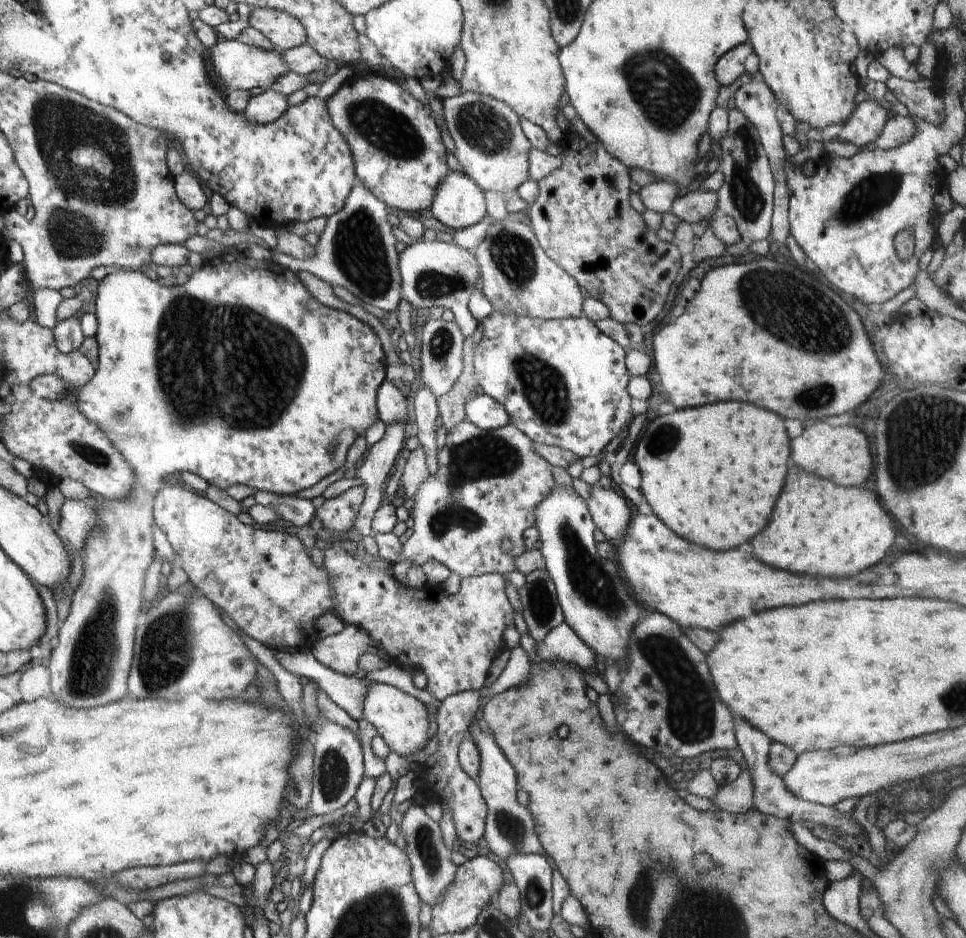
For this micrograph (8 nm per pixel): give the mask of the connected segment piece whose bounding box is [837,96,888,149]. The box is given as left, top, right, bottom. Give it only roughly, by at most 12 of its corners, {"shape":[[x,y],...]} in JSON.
{"shape":[[868,96],[842,125],[837,139],[862,149],[875,142],[888,120]]}

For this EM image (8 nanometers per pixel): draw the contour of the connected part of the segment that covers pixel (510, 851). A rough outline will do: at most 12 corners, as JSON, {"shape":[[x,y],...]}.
{"shape":[[478,721],[488,854],[545,855],[514,768]]}

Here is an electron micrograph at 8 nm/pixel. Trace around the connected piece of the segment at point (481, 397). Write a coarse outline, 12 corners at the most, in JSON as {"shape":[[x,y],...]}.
{"shape":[[480,393],[468,400],[465,420],[482,430],[502,428],[510,416]]}

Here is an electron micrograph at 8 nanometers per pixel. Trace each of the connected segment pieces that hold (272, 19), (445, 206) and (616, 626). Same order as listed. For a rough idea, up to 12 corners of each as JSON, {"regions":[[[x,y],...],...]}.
{"regions":[[[251,8],[248,24],[280,53],[306,43],[288,12]],[[450,170],[431,211],[456,231],[486,217],[485,193]],[[574,487],[534,508],[564,622],[622,662],[648,614]]]}

